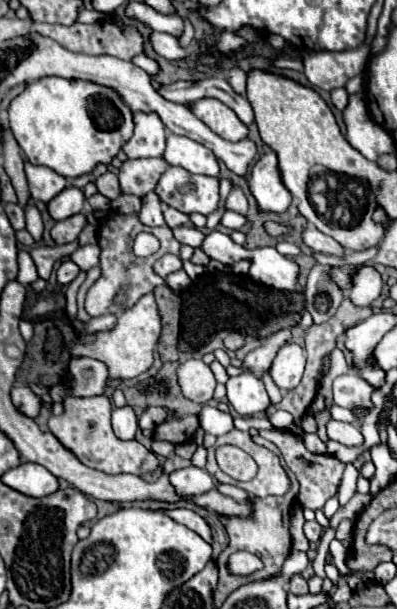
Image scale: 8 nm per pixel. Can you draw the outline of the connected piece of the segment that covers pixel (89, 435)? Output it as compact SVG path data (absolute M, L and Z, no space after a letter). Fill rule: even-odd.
M107 394L81 398L81 396L67 396L63 400L65 412L61 416L49 418L51 434L77 456L77 460L89 468L101 470L105 474L121 474L131 472L143 476L159 468L159 458L145 448L137 440L119 440L111 426L111 398Z

